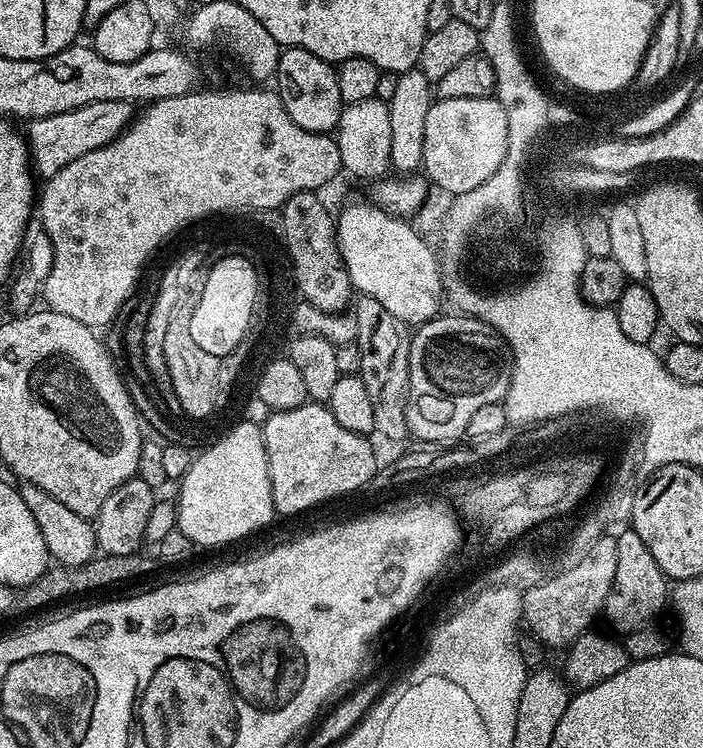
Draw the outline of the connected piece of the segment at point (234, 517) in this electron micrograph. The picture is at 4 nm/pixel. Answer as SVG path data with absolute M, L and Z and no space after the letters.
M244 420L229 432L227 429L218 442L193 459L178 488L176 526L194 546L216 548L219 544L232 544L266 527L274 517L274 509L263 427Z

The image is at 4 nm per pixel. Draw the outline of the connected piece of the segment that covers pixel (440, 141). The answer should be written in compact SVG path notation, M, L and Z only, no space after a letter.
M486 98L437 99L426 114L424 163L422 172L433 185L452 196L466 194L474 186L482 186L508 153L506 110L500 101Z

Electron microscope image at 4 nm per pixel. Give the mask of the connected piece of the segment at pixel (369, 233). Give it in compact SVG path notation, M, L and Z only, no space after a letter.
M365 202L365 204L348 204L344 209L341 210L340 216L335 217L334 223L336 225L336 245L340 248L340 257L344 259L344 269L348 271L348 277L352 283L353 289L360 296L369 296L374 298L378 302L382 302L382 306L386 306L386 310L390 310L390 314L394 314L394 318L398 318L403 324L409 326L419 326L425 324L427 320L433 320L435 316L441 315L442 308L440 308L440 296L445 295L444 285L442 283L442 273L440 271L440 262L437 253L411 228L409 221L407 219L401 218L399 216L391 216L389 212L384 212L380 208L377 208L375 204L371 202Z

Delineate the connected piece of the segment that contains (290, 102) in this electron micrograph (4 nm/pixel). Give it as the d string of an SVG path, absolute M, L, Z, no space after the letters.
M301 48L283 49L274 77L276 91L287 113L296 125L311 133L331 133L341 117L343 104L338 91L335 67Z

